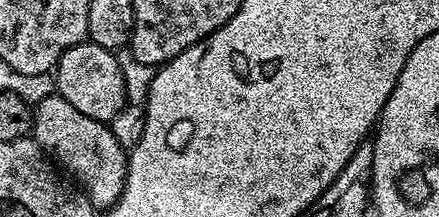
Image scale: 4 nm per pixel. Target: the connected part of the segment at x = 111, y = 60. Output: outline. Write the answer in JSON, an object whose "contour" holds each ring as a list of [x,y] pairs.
{"contour":[[[85,42],[66,50],[54,69],[56,92],[87,117],[111,122],[128,104],[126,82],[116,52]]]}

